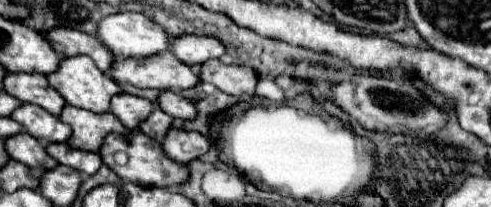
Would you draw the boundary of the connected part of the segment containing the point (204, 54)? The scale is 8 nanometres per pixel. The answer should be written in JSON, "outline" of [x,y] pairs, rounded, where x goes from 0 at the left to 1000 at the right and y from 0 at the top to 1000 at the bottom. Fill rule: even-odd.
{"outline":[[[369,159],[344,198],[348,256],[385,314],[409,314],[426,285],[446,285],[458,256],[458,227],[446,188],[422,169],[385,169]]]}

